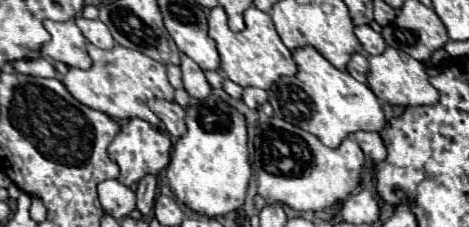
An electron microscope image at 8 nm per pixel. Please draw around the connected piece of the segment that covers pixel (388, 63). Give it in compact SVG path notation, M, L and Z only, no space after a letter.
M387 47L381 55L377 57L367 57L369 59L369 71L367 71L367 85L369 89L377 95L379 101L387 105L435 105L439 101L439 93L435 87L431 87L429 77L421 61L413 59L411 55L405 55L405 51L397 51L393 47Z

